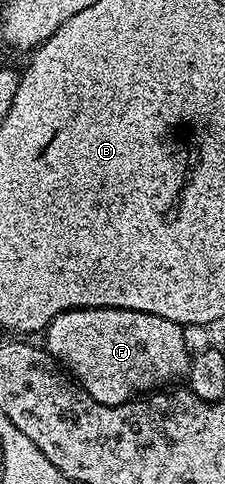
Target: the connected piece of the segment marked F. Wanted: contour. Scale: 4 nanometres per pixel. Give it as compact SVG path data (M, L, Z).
M95 307L94 309L74 309L66 313L58 313L58 317L54 317L54 321L50 321L50 325L44 328L42 332L42 346L67 374L79 383L80 388L86 393L90 393L90 397L94 397L94 401L98 401L102 405L122 405L129 399L143 397L149 393L155 392L157 389L167 388L175 379L183 380L188 374L188 365L190 357L186 353L186 344L182 342L182 326L174 321L166 321L166 317L154 317L150 313L142 313L141 311L127 311L126 309L118 309L117 307Z

